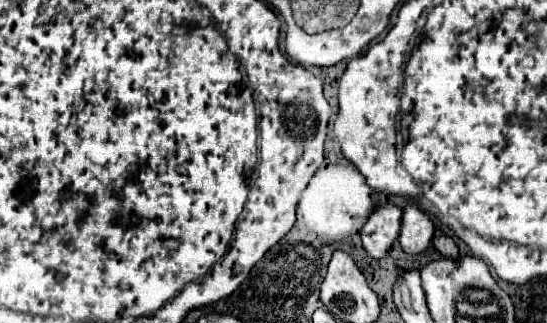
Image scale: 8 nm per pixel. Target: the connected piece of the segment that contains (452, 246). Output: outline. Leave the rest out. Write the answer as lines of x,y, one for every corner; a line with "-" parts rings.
436,232
434,234
434,248
444,256
444,258
450,258
450,260
458,260
458,246
456,246
456,242
450,238
450,236
446,236
446,234
442,234
442,232

